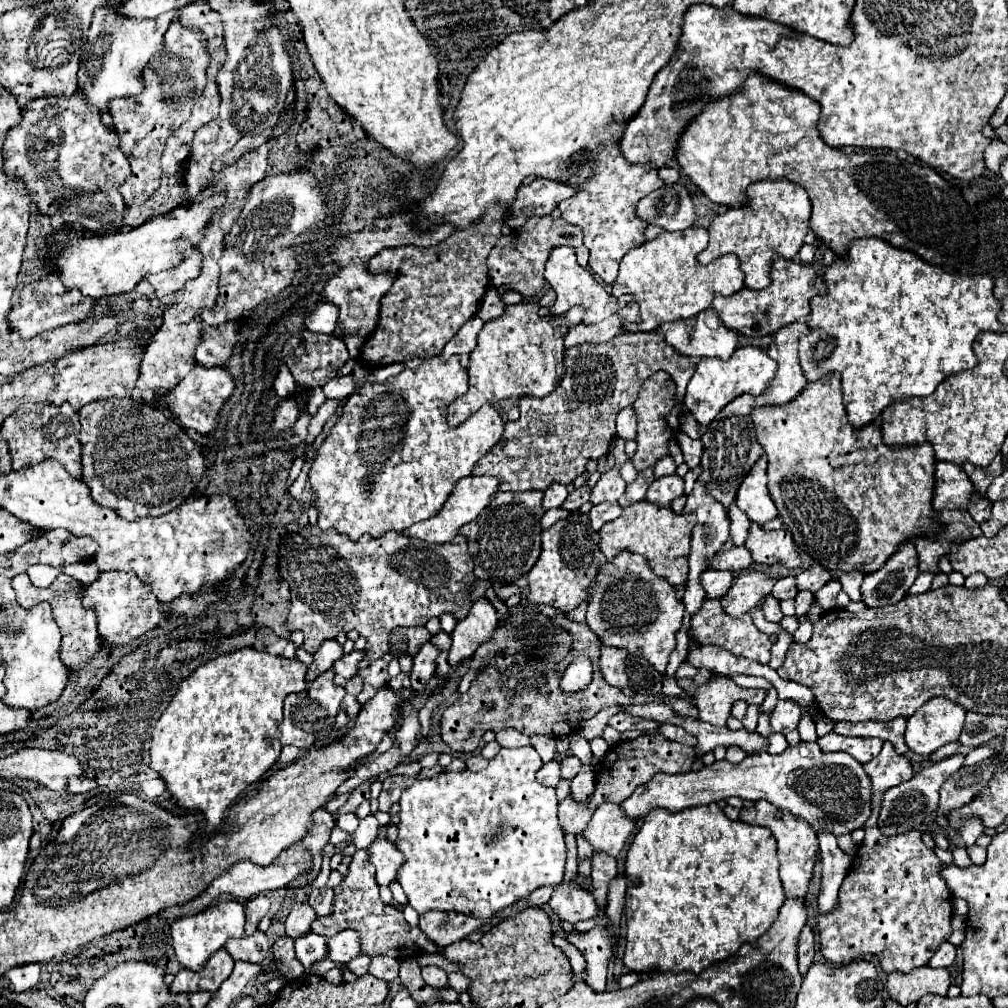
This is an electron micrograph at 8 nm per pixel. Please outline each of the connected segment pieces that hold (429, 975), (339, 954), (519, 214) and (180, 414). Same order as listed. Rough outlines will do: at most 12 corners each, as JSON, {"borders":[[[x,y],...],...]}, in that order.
{"borders":[[[436,965],[422,967],[422,979],[434,989],[446,989],[448,973]],[[340,931],[328,941],[328,957],[348,963],[360,955],[360,935]],[[550,179],[522,185],[504,221],[510,229],[544,217],[574,187]],[[196,365],[168,395],[186,429],[214,433],[234,393],[222,367]]]}

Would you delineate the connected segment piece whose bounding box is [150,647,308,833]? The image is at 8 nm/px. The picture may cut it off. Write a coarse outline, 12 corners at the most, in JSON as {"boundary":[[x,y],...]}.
{"boundary":[[252,647],[182,681],[150,767],[214,833],[278,759],[306,665]]}

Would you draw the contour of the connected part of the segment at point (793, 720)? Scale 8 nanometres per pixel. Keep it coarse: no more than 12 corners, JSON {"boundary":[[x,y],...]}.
{"boundary":[[778,701],[770,725],[788,735],[798,727],[800,707]]}

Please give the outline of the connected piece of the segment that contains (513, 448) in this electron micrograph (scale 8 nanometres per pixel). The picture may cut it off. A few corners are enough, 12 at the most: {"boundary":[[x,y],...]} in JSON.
{"boundary":[[662,333],[566,349],[566,383],[522,397],[474,467],[500,491],[588,477],[616,415],[692,359]]}

